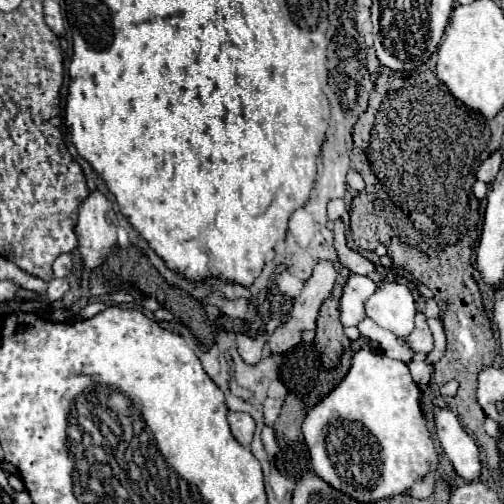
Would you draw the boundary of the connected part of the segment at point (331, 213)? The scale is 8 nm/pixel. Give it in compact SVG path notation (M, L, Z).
M335 199L328 203L327 205L327 215L328 219L335 221L343 217L348 212L348 207L342 199Z

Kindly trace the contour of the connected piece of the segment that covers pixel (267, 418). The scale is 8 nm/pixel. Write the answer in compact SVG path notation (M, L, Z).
M266 399L264 401L264 423L268 427L274 425L274 421L278 419L278 413L280 413L280 407L282 407L282 399Z

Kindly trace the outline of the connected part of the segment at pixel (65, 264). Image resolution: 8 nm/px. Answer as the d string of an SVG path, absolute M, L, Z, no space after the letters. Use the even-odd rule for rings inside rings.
M60 255L56 257L54 265L52 265L54 277L66 277L72 273L72 257L70 255Z

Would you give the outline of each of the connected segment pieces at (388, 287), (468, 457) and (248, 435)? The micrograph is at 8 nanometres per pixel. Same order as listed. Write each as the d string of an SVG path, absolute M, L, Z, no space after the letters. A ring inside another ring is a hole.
M384 281L366 301L366 315L394 335L406 337L414 331L416 303L406 285Z
M436 407L436 433L446 457L464 481L478 481L484 463L480 461L476 439L460 425L458 417L442 407Z
M230 411L228 413L228 421L230 421L230 429L232 435L236 437L236 441L244 447L248 447L252 443L252 435L254 435L254 419L248 413L238 413L238 411Z

